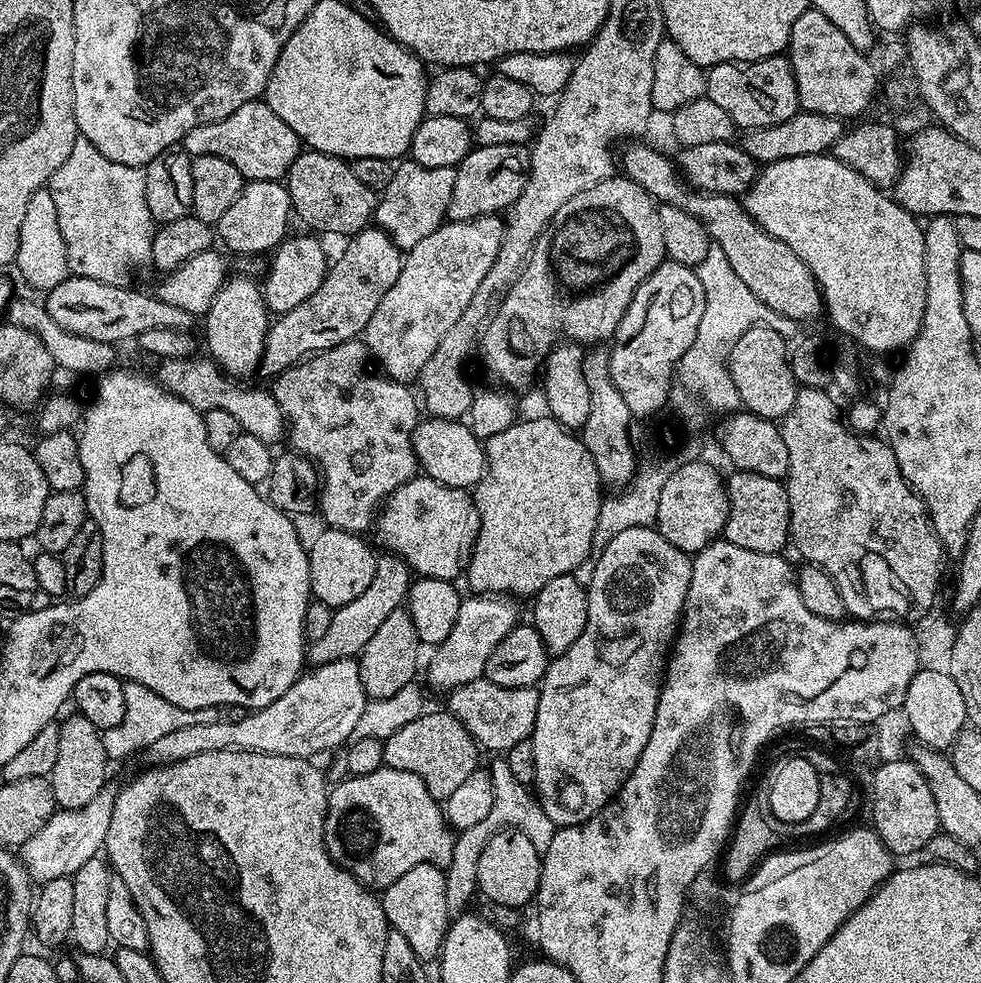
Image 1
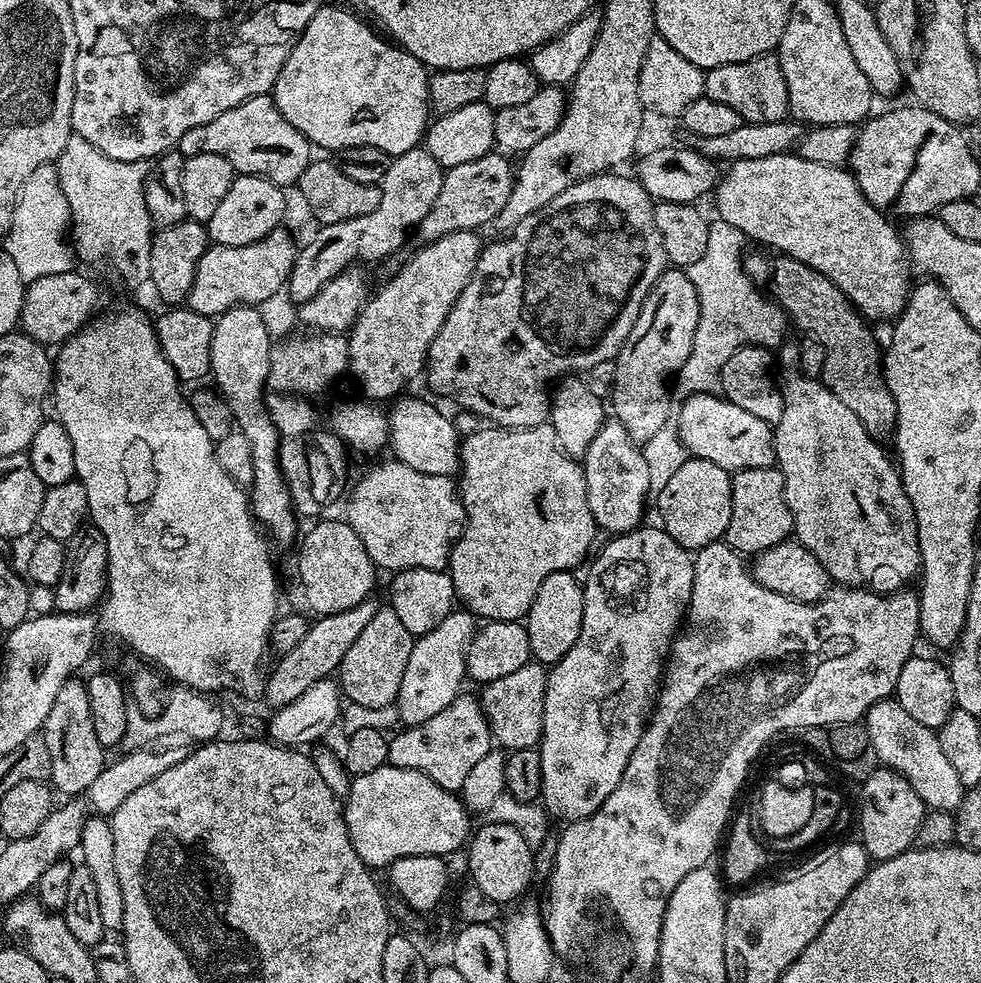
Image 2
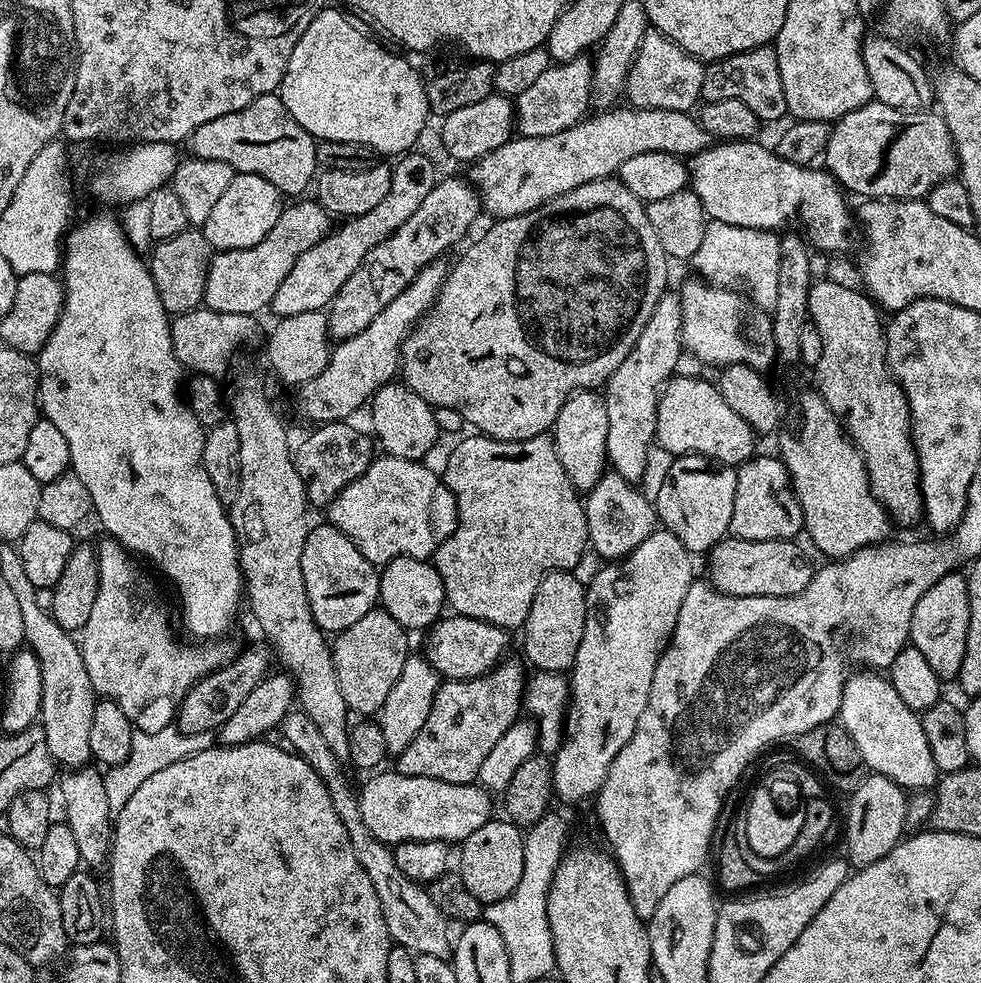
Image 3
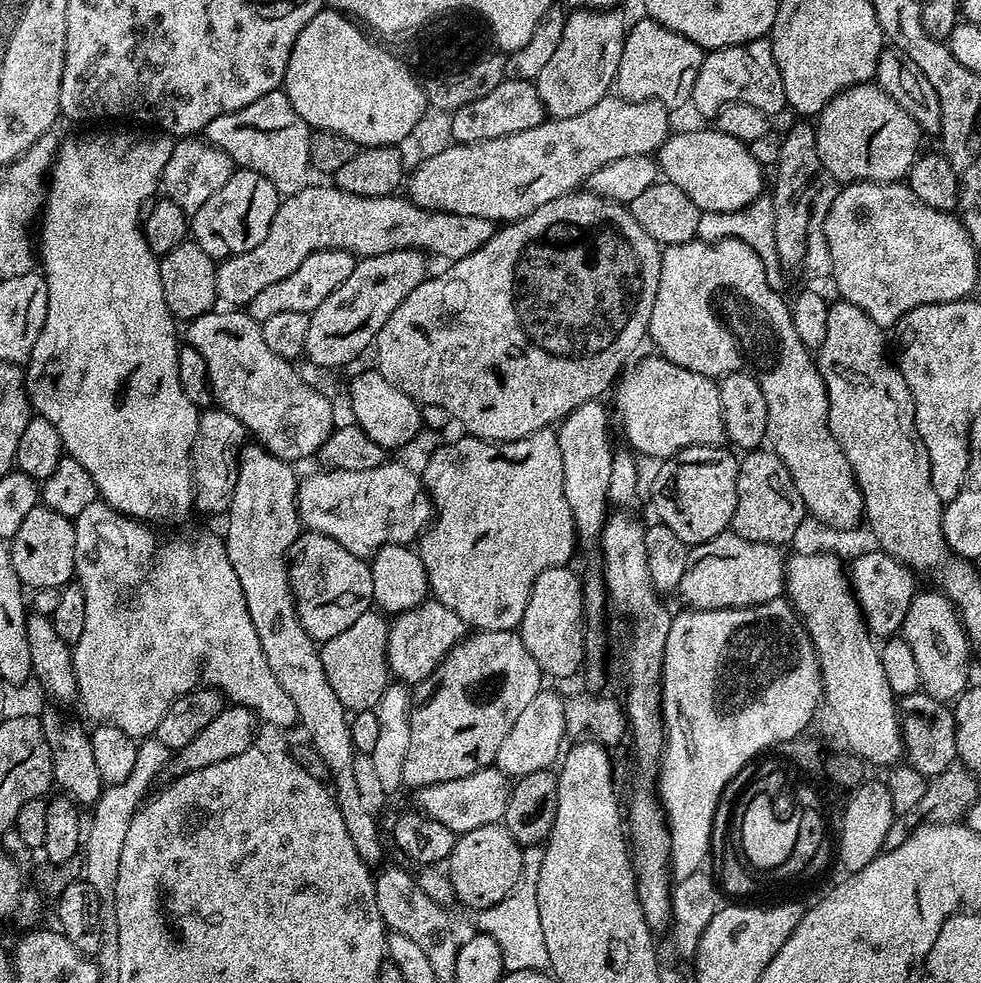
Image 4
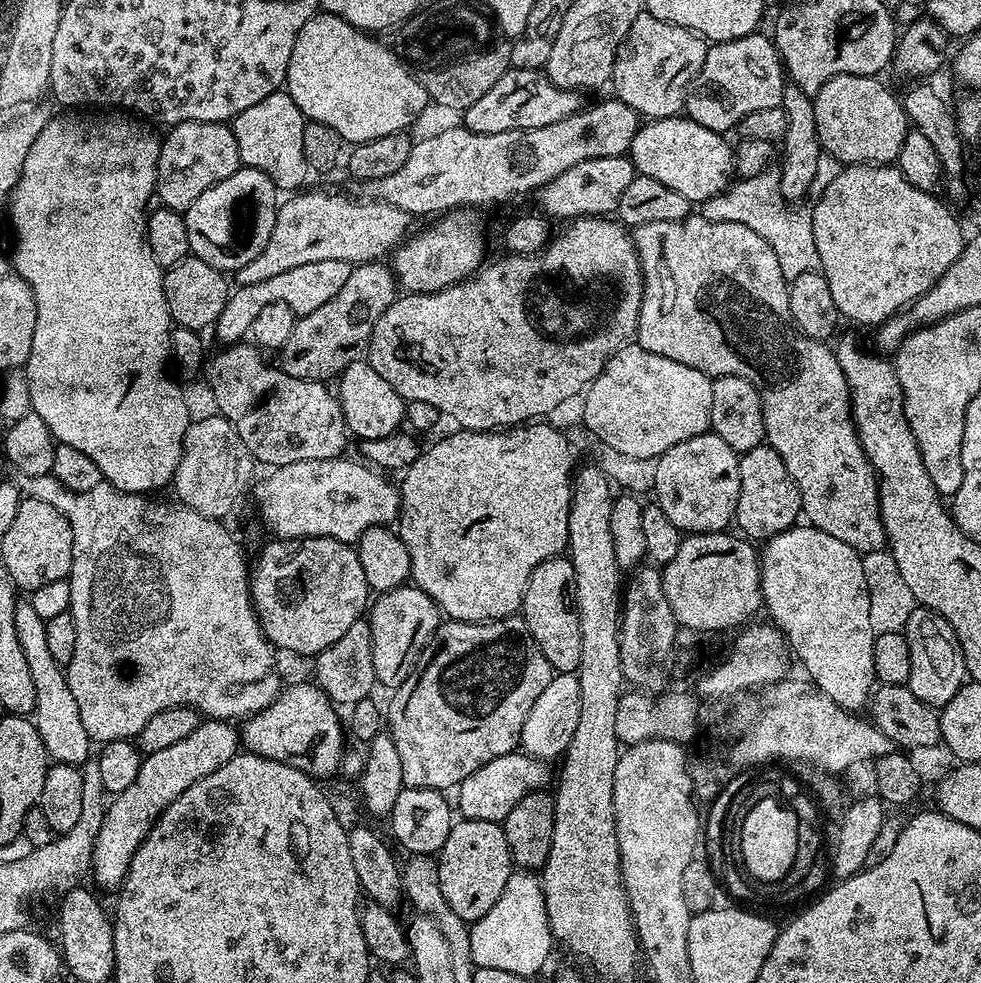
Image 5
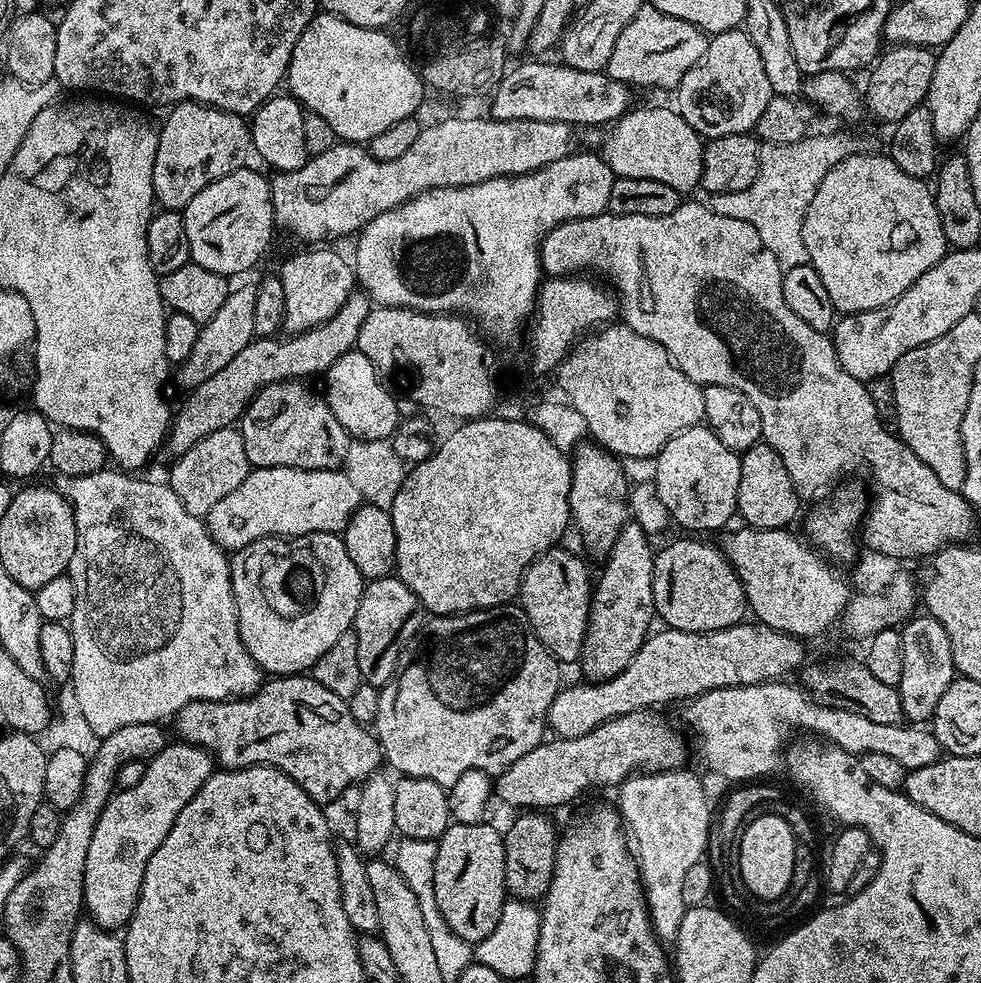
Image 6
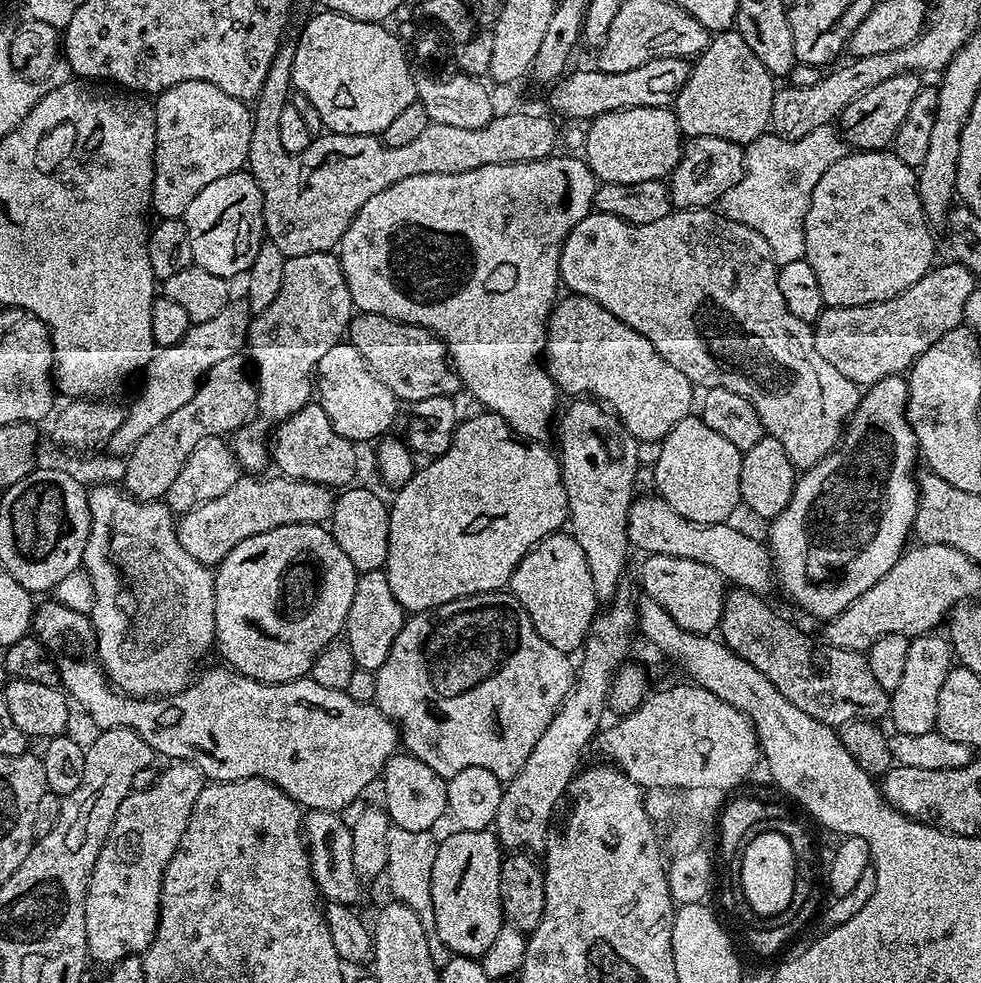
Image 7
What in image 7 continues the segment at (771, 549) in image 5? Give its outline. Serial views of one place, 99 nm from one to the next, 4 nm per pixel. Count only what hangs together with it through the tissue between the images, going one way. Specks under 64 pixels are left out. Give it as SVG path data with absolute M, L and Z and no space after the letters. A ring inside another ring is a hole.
M640 494L633 499L628 511L628 542L633 549L641 548L644 554L670 554L674 558L690 558L694 562L702 562L720 573L729 585L745 588L751 592L767 593L768 587L774 584L772 553L763 539L755 540L736 528L731 523L703 524L682 518L674 506L670 506L659 494Z

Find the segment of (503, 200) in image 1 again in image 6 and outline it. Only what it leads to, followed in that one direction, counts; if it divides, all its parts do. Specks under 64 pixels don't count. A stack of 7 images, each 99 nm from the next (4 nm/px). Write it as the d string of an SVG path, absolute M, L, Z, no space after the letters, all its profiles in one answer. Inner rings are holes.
M353 290L346 298L342 308L338 310L338 314L334 314L334 318L322 322L317 328L307 328L304 332L285 335L283 337L285 340L280 340L281 338L253 338L246 346L242 346L242 351L229 364L222 366L222 370L218 370L218 374L214 374L214 378L206 378L206 382L202 382L187 393L188 401L177 412L175 409L174 415L171 417L168 434L162 445L163 451L165 453L168 451L169 457L172 458L181 456L186 454L186 450L190 450L190 446L194 446L202 438L206 438L206 434L210 434L214 430L233 427L246 410L248 403L267 384L277 384L279 380L299 381L301 378L308 378L304 376L318 375L317 377L319 377L321 374L327 373L328 368L334 366L334 362L338 362L338 358L342 358L342 354L356 348L358 330L362 330L362 322L366 322L369 307L368 295L362 290Z

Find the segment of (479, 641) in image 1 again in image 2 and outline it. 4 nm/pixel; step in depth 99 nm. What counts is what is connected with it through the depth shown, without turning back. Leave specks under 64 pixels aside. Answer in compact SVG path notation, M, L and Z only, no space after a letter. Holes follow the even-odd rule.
M458 608L434 630L413 641L407 673L403 675L395 703L398 719L403 725L415 726L429 721L450 702L456 700L467 675L467 646L477 631L477 617L465 609Z

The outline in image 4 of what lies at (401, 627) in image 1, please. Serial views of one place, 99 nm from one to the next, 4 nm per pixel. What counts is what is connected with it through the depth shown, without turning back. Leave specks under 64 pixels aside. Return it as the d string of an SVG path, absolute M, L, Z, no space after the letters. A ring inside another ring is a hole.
M369 610L366 614L361 614L347 630L342 630L342 634L334 634L334 638L319 645L322 670L326 670L326 679L334 689L334 694L338 694L338 702L342 702L342 706L348 709L349 713L376 710L383 692L389 686L389 623L389 617L385 613Z

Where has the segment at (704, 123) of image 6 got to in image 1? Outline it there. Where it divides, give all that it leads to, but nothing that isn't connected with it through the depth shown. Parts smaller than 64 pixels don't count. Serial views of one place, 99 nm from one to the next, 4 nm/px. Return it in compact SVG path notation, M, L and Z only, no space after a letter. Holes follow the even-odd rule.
M787 55L768 56L765 60L750 60L730 64L715 64L707 69L706 99L722 106L736 123L737 129L747 130L762 126L778 126L795 112L801 111L794 70Z

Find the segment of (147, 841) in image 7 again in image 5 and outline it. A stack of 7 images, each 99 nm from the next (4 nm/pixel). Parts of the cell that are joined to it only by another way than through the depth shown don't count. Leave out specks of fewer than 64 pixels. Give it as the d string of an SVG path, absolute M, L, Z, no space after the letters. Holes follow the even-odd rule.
M204 718L188 737L157 752L147 753L134 782L116 794L104 809L102 830L98 830L98 838L94 842L91 879L96 879L104 888L119 889L130 870L130 862L138 846L170 802L174 802L178 794L190 790L194 782L202 782L206 774L214 774L218 766L226 766L226 762L237 756L241 748L237 729L229 721Z

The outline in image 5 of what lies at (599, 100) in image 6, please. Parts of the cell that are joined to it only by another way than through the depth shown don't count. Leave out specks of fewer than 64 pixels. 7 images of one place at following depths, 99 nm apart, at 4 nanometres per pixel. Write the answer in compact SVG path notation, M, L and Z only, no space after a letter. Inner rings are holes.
M509 68L490 91L482 94L474 106L462 114L463 127L478 134L502 134L506 130L526 130L550 126L550 122L562 122L562 118L581 111L582 103L575 91L554 86L543 71L535 68Z

